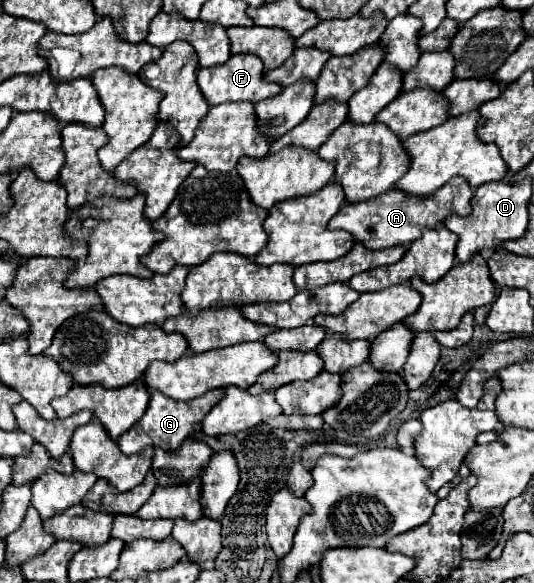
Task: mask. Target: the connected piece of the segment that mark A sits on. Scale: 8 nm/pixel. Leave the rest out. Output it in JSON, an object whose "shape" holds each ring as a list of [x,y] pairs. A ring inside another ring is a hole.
{"shape":[[[451,179],[447,187],[441,187],[431,195],[431,199],[407,199],[407,195],[399,195],[395,187],[377,195],[375,199],[367,199],[363,203],[345,203],[339,213],[329,221],[329,229],[345,229],[355,235],[367,249],[381,249],[393,245],[409,245],[421,237],[423,227],[435,227],[439,221],[445,221],[451,211],[467,217],[471,213],[473,189],[463,183],[463,179]]]}

